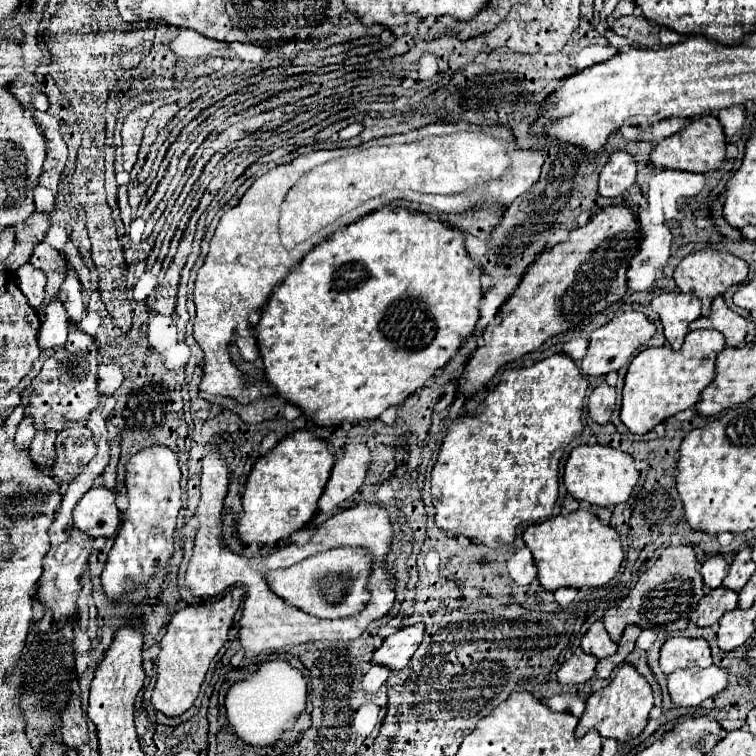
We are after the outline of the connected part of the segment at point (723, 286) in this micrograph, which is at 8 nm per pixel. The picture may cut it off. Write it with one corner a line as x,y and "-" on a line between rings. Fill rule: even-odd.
700,250
688,254
674,270
674,280
680,292
692,292
702,302
702,316
710,314
710,304
716,296
724,294
732,284
744,284
748,280
748,264
728,252
720,250

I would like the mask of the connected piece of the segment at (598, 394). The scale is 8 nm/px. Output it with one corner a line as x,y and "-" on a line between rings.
602,382
598,388
592,390
592,394
588,398
588,414
594,422
608,424
614,404
616,404
616,390
612,386
608,386
606,382

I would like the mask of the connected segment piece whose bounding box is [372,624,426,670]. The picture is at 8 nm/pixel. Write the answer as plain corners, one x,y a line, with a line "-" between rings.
414,624
408,628
400,628
398,632
394,632
392,636
388,636
382,646
374,652
374,662
388,666
392,670
402,670
408,660
412,658
412,654
416,652
416,648
420,646
422,638
424,638
424,624

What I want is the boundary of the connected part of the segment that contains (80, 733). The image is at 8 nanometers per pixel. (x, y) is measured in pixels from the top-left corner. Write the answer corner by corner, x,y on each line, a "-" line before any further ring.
70,696
64,708
60,736
62,736
62,742
72,748
82,748
88,744
88,726
86,726
78,696

